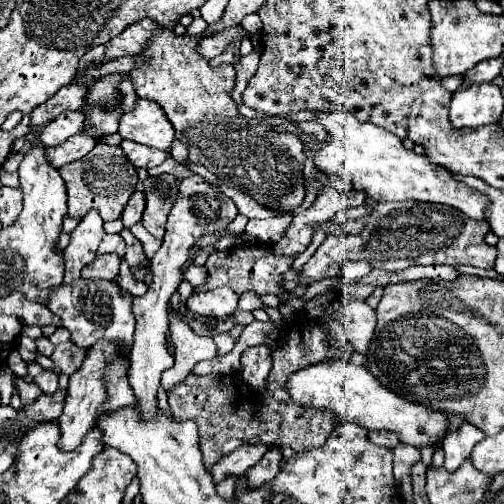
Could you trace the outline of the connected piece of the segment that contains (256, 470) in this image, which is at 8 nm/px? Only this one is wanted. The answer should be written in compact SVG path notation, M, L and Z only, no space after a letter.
M271 447L265 457L255 465L251 467L251 471L247 471L247 481L253 489L261 487L263 483L269 483L271 477L275 477L279 473L279 463L283 459L283 453L279 447Z

